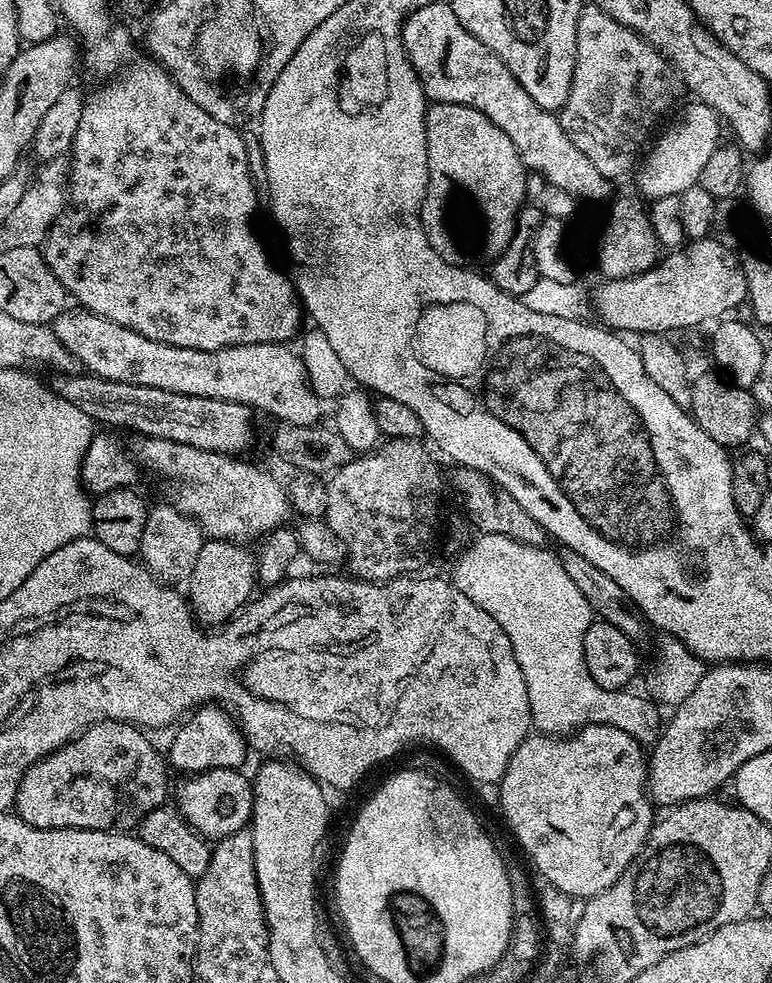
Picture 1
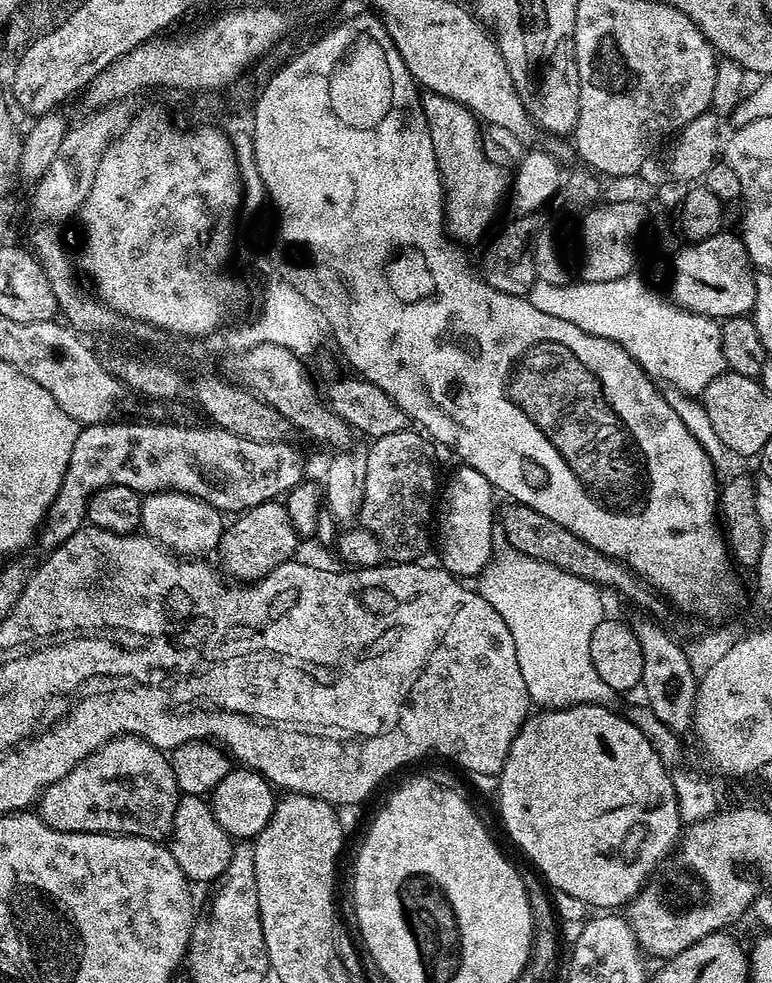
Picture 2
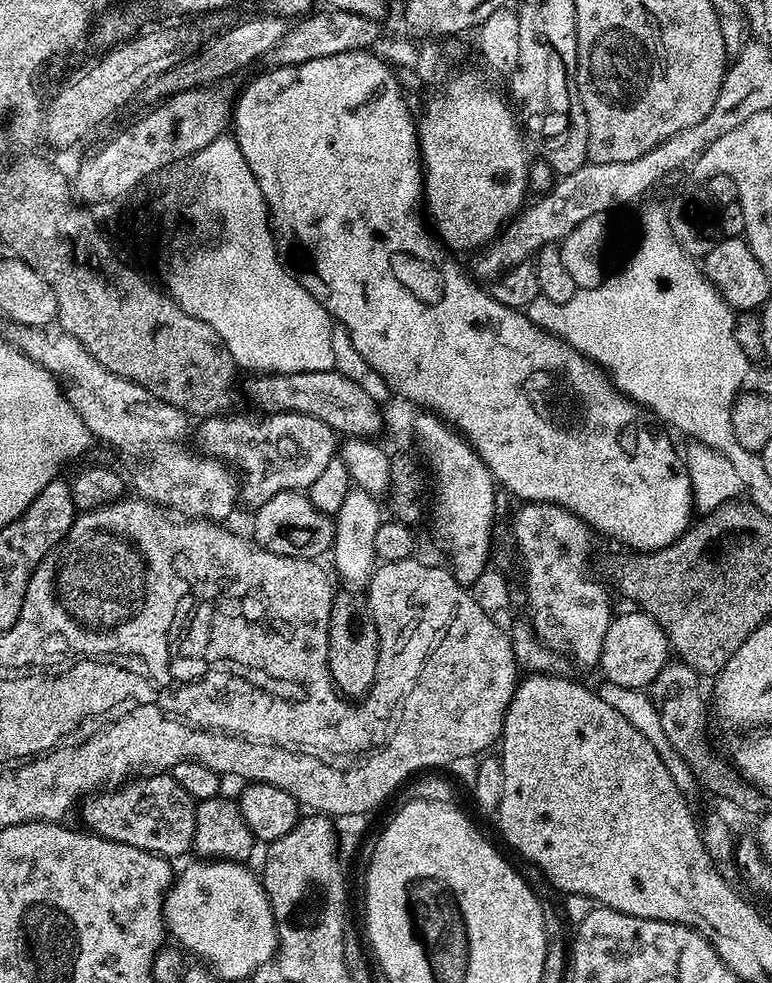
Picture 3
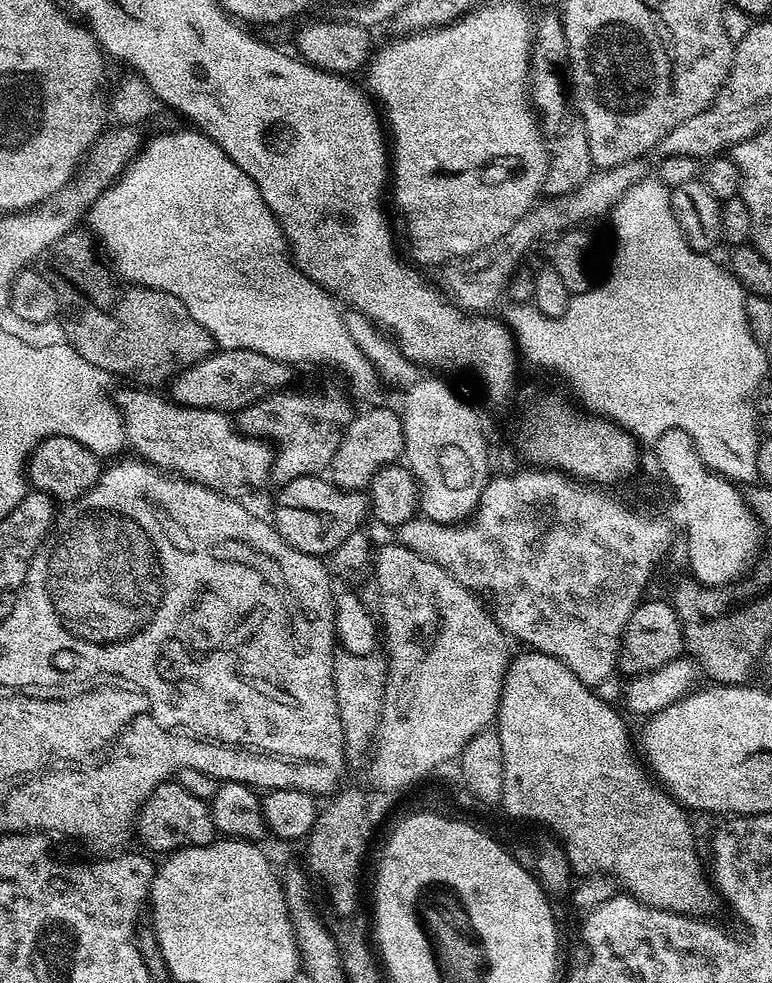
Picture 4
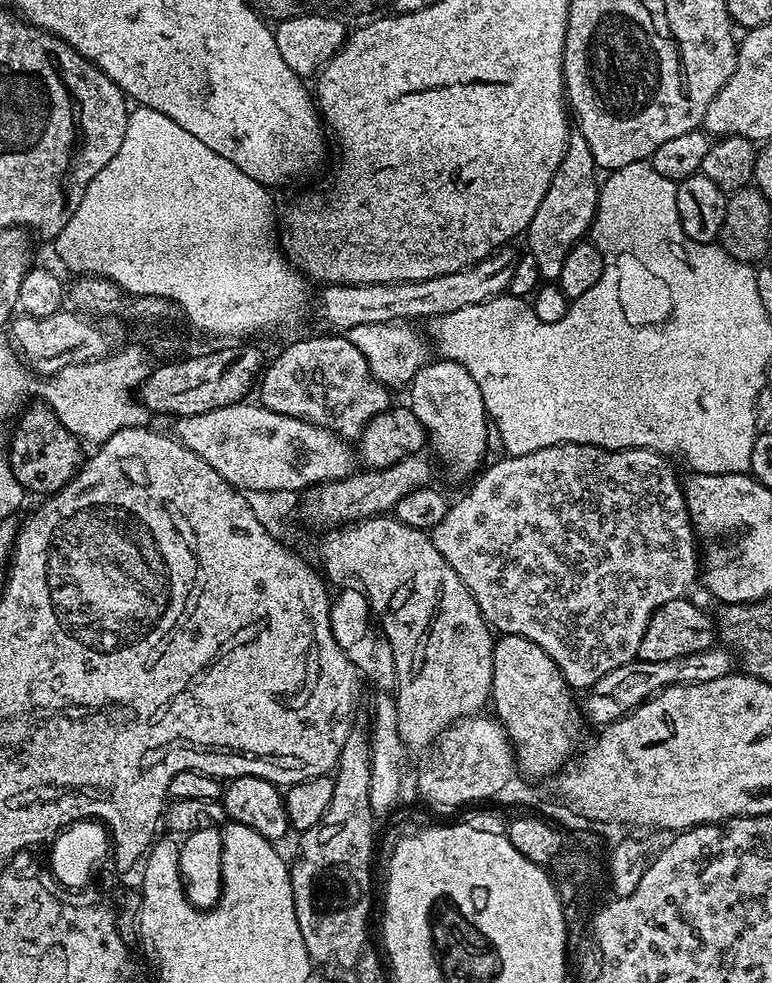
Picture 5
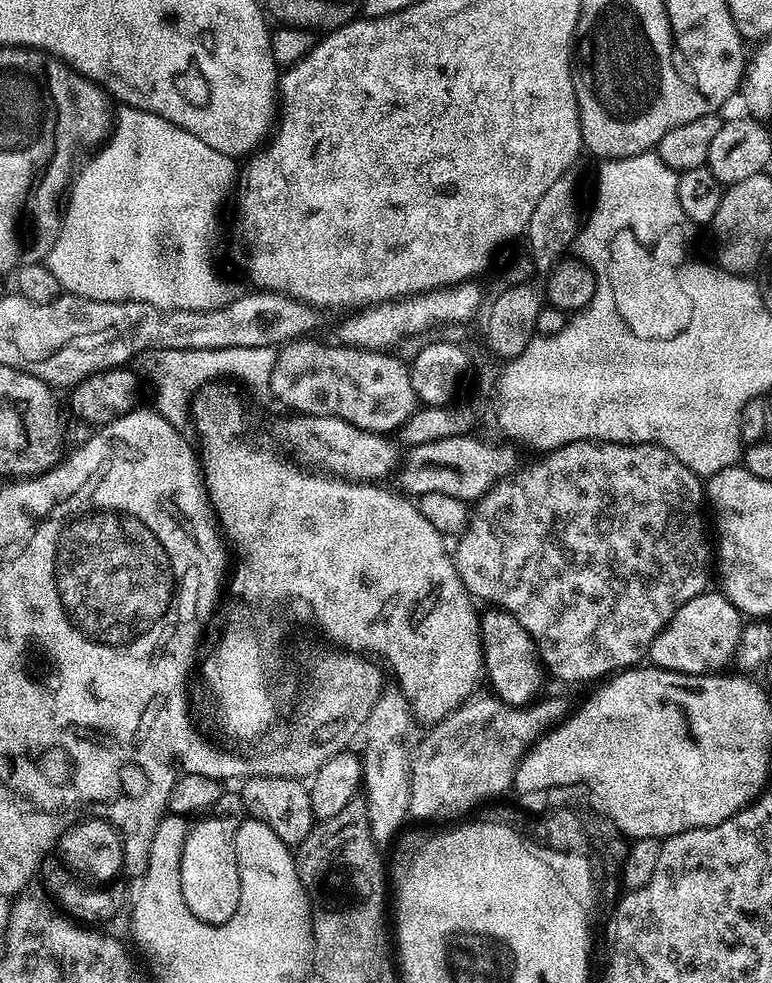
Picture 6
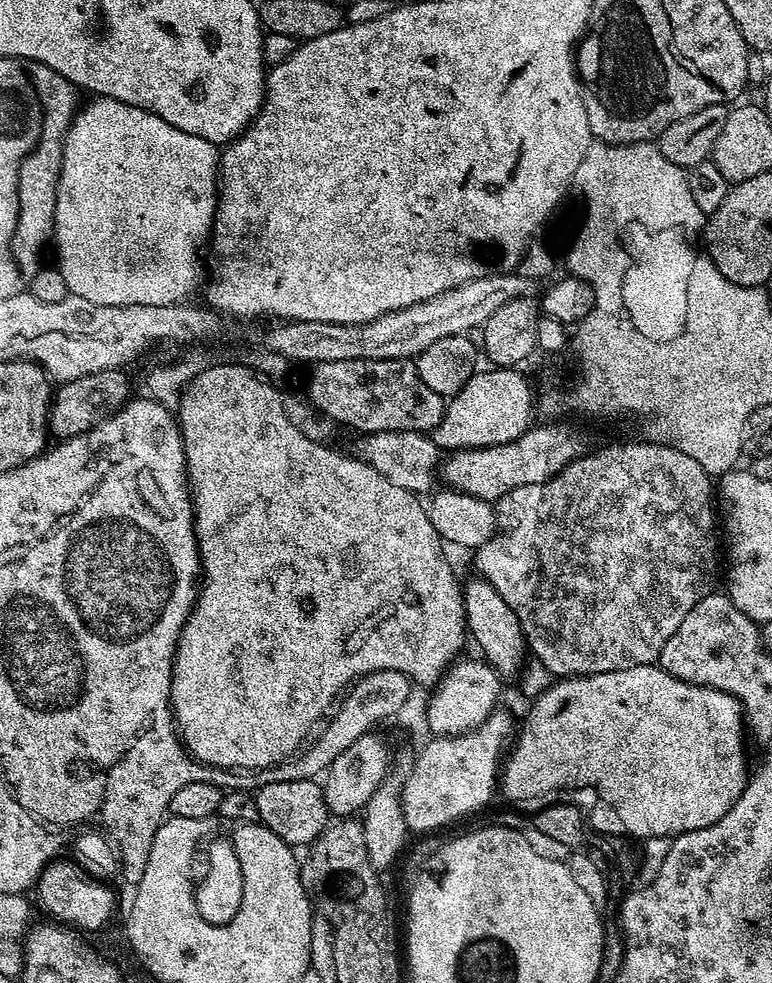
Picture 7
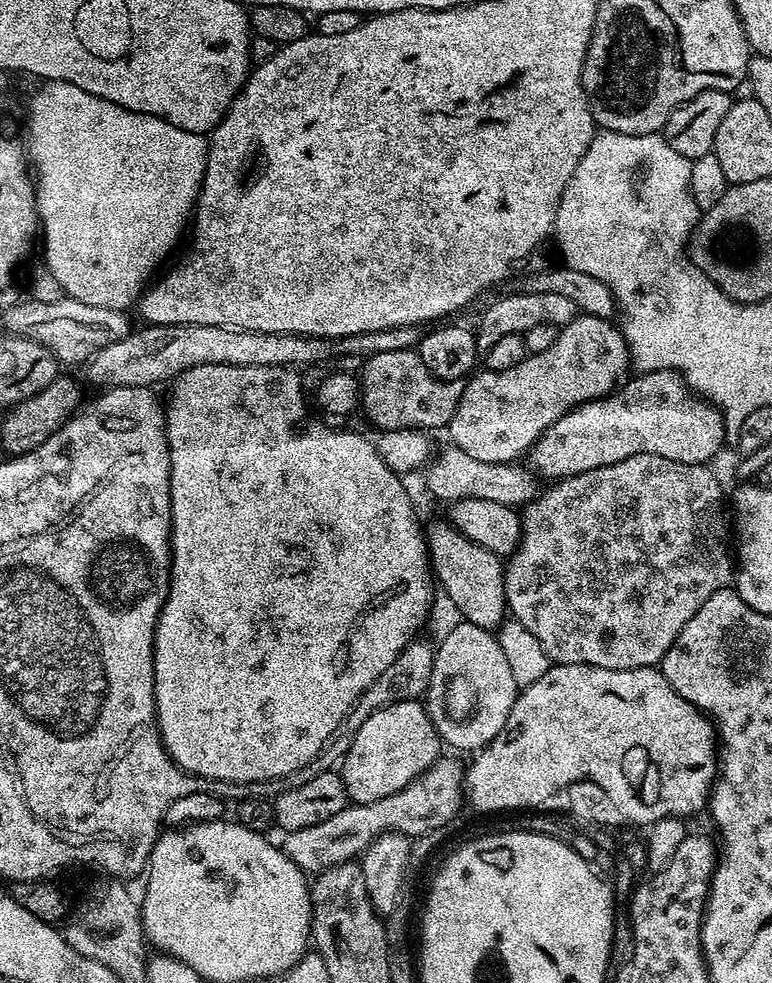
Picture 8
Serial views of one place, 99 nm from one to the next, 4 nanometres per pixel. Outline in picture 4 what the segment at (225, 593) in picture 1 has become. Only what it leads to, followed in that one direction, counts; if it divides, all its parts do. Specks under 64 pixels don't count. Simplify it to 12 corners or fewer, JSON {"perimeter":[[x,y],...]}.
{"perimeter":[[320,474],[277,492],[276,532],[331,557],[370,516],[364,492]]}

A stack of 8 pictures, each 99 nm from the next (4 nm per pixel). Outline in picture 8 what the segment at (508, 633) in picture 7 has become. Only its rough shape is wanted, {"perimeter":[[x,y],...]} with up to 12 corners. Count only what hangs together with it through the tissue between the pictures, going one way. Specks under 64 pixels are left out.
{"perimeter":[[447,519],[427,525],[433,577],[461,617],[499,629],[501,557]]}

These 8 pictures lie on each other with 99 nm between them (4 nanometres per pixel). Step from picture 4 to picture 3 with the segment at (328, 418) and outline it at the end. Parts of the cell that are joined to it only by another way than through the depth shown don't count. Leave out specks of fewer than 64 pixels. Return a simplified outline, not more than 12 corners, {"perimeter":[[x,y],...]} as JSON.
{"perimeter":[[310,414],[201,419],[199,451],[240,467],[253,509],[337,459]]}

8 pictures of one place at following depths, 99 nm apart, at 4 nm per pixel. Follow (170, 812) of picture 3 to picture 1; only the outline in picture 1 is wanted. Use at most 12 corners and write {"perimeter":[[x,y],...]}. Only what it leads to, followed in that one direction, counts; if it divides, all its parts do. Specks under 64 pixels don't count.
{"perimeter":[[100,721],[25,772],[35,828],[139,829],[169,765],[135,724]]}

